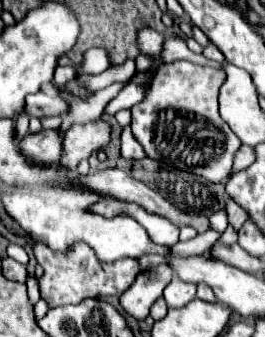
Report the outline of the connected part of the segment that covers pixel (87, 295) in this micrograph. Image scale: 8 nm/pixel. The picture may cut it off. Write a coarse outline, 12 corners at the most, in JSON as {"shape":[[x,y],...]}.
{"shape":[[31,239],[49,307],[123,295],[137,259],[103,263],[83,241],[55,251]]}

